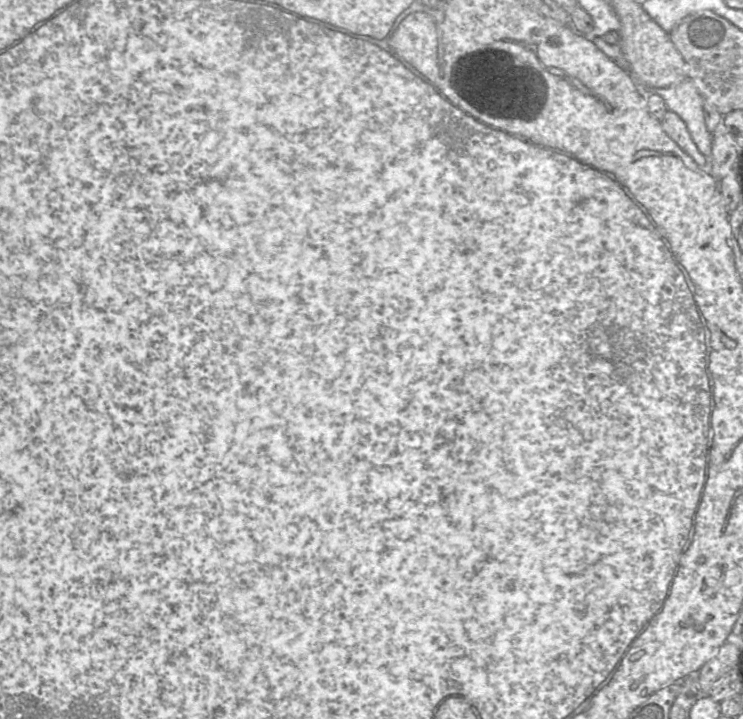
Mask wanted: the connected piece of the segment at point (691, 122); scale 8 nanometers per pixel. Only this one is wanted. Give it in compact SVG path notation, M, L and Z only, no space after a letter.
M684 80L665 88L645 88L644 93L653 93L665 101L668 111L676 113L686 124L699 153L691 154L704 168L704 156L710 157L713 135L705 121L704 99L690 80Z

